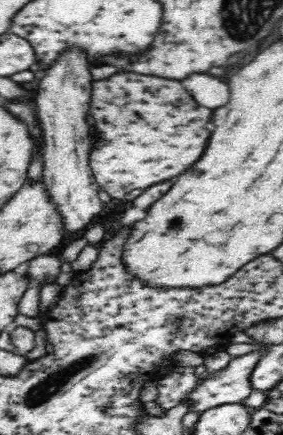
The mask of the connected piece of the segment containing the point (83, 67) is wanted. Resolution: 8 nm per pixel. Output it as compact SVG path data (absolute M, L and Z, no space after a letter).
M69 50L59 56L59 62L53 64L51 70L47 70L45 78L38 81L37 108L39 116L43 120L43 132L45 132L45 164L43 167L43 180L49 190L53 203L57 203L57 209L61 211L65 221L65 232L75 232L88 226L101 212L101 200L98 192L99 184L94 178L93 169L89 166L90 130L87 124L89 106L92 96L92 79L89 73L90 65L85 53L80 50Z

